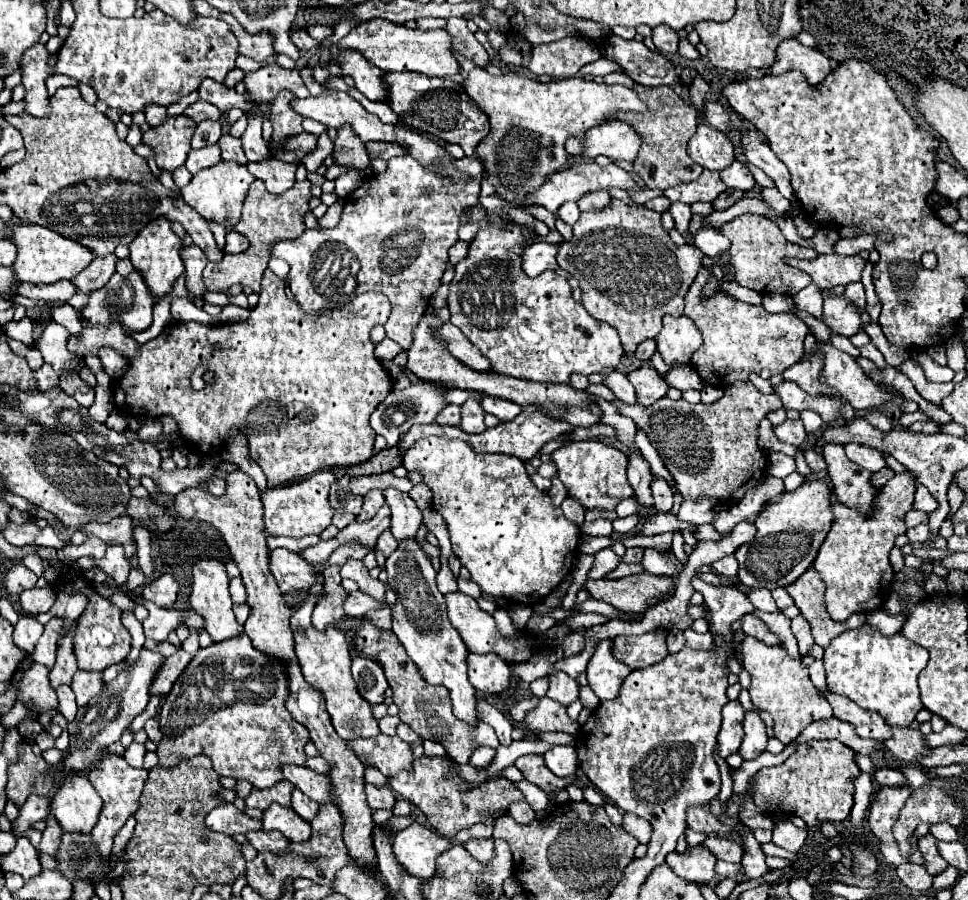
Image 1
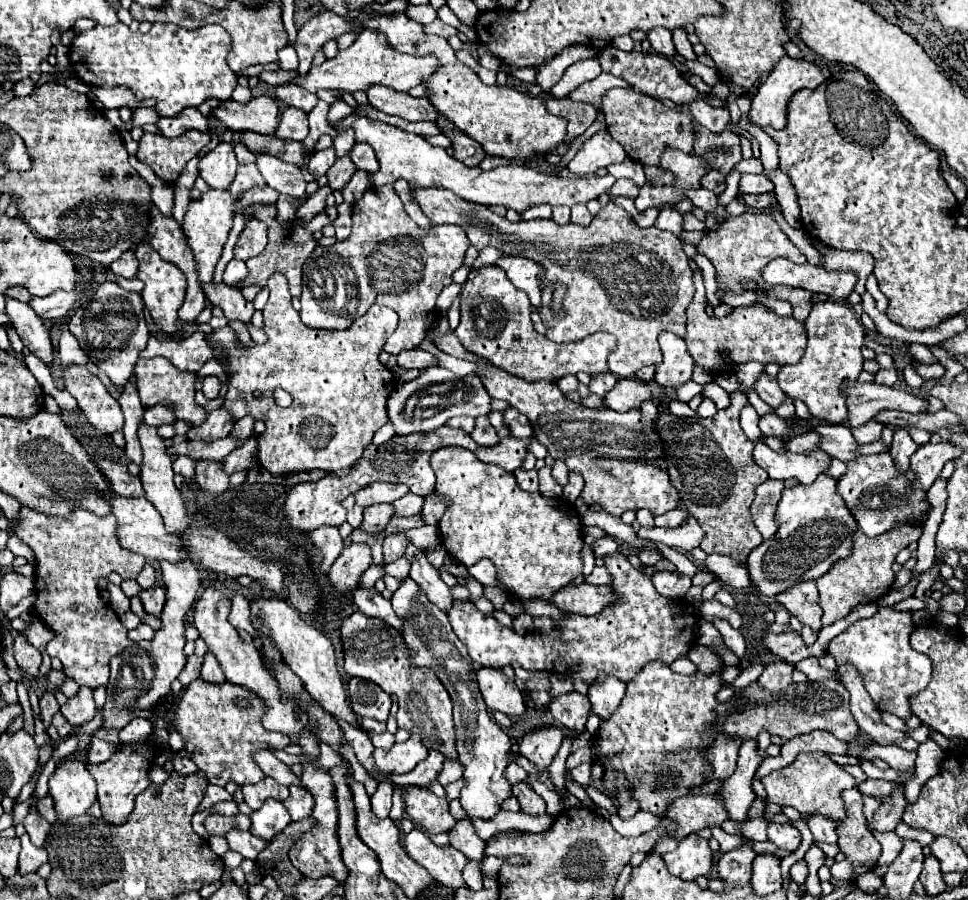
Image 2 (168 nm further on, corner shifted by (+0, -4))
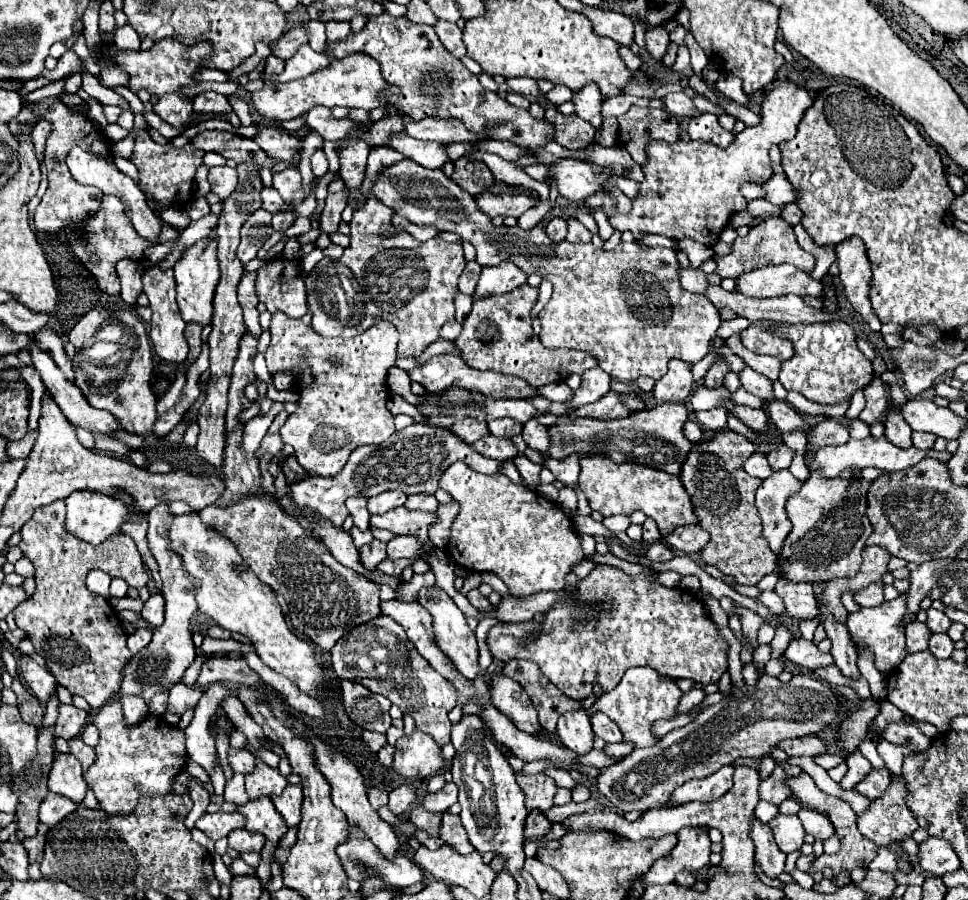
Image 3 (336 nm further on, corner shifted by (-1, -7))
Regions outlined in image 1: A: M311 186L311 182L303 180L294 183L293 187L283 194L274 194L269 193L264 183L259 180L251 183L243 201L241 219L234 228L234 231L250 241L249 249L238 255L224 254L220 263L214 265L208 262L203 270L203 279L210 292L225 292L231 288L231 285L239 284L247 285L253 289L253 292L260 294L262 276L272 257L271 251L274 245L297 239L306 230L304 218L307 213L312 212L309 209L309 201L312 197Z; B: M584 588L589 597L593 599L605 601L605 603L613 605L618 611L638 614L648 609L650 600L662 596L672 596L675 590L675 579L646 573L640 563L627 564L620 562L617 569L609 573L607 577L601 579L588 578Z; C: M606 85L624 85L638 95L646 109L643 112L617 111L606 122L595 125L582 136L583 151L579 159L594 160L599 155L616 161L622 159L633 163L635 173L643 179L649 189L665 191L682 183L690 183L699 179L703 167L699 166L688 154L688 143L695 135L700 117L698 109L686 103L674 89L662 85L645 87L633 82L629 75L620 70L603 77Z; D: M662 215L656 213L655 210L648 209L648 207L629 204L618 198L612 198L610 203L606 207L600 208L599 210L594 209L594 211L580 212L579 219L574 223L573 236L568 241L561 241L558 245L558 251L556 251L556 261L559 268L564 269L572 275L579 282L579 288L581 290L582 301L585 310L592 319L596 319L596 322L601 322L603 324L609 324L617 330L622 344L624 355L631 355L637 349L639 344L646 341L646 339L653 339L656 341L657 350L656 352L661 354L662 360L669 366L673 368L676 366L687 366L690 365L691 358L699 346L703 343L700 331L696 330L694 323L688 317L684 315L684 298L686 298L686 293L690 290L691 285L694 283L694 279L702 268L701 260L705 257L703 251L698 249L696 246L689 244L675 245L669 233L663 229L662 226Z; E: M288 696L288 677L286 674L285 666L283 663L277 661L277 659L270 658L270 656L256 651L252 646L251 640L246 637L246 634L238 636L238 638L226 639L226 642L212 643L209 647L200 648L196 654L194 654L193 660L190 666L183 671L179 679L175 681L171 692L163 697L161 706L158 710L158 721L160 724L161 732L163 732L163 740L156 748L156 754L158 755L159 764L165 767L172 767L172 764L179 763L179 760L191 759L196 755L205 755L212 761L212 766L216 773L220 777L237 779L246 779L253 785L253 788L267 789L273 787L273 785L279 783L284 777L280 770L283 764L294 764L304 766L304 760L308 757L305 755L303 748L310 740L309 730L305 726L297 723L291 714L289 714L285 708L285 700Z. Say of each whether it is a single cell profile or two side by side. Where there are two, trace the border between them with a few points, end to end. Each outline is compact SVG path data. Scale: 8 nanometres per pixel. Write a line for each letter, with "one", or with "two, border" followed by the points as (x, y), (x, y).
A: one
B: two, border (644, 572), (634, 573), (621, 578), (605, 578)
C: two, border (606, 121), (622, 120), (631, 127), (640, 139), (640, 147), (632, 162)
D: two, border (683, 313), (678, 317), (666, 314), (661, 320), (660, 331), (654, 340)
E: one

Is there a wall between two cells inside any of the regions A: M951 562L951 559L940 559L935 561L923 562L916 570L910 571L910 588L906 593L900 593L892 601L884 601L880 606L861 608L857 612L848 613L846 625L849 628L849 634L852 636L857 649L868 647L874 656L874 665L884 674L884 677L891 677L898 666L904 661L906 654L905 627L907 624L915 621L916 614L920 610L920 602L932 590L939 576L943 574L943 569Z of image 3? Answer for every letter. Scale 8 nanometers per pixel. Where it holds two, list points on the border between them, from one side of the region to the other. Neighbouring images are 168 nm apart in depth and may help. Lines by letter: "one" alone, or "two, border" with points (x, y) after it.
A: two, border (905, 593), (906, 613), (902, 618), (902, 625), (904, 627)

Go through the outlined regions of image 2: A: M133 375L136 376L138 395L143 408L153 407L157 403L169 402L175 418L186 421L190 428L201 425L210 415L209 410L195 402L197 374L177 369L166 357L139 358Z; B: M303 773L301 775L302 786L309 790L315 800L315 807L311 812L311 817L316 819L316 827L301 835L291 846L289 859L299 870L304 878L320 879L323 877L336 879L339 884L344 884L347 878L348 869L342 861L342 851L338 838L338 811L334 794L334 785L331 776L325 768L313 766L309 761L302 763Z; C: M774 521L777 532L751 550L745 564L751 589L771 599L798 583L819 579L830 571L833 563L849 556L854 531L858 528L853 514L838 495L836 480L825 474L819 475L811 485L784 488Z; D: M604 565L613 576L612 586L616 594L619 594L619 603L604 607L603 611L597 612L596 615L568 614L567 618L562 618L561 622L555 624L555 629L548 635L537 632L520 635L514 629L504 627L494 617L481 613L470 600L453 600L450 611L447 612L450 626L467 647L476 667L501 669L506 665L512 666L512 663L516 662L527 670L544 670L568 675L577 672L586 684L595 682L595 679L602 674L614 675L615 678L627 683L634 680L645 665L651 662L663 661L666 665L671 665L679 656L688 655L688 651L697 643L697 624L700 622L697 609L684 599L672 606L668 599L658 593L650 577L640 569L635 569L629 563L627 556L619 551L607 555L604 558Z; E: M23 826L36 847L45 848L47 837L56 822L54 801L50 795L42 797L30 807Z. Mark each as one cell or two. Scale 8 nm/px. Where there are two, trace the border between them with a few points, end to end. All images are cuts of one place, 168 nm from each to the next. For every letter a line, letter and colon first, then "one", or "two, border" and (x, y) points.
A: one
B: one
C: one
D: one
E: two, border (33, 805), (36, 811), (51, 824)

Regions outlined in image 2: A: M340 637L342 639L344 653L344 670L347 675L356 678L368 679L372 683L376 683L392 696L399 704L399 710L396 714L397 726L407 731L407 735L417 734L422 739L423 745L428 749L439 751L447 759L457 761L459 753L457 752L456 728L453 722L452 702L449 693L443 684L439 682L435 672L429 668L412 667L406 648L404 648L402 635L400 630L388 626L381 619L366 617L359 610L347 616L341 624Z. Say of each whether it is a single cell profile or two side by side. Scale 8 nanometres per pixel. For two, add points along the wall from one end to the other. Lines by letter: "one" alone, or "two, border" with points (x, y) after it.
A: one

